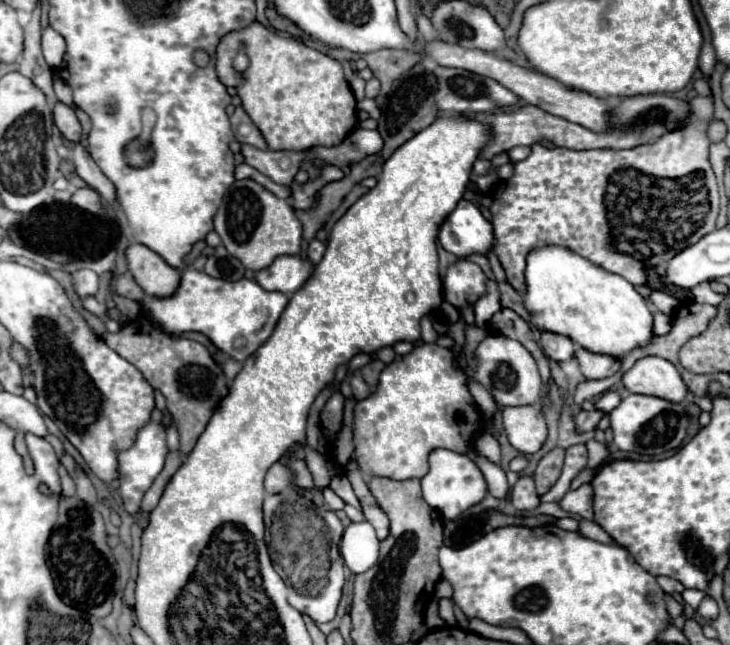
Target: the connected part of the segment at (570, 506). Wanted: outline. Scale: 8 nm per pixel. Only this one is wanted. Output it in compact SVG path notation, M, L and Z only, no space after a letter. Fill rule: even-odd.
M582 484L578 490L570 490L562 500L560 500L560 508L572 514L580 514L586 520L594 520L594 512L592 512L592 486L590 484Z

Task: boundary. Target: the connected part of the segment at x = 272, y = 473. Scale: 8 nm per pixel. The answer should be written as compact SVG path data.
M304 460L300 462L274 462L266 476L264 476L264 490L268 494L278 494L282 490L288 490L290 486L300 486L300 488L314 488L312 474L306 466Z

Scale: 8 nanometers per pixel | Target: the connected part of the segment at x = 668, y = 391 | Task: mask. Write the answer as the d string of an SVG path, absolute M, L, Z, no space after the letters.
M646 356L638 360L624 374L622 384L628 392L666 398L670 402L682 402L688 394L688 388L680 378L676 366L656 356Z

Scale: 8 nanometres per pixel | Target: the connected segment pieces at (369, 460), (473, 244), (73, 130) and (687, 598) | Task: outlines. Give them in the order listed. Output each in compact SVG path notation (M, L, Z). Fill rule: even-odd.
M420 344L404 358L388 364L380 374L380 384L374 394L354 404L354 456L358 456L360 468L372 476L386 476L392 480L422 478L428 470L428 454L434 448L448 448L460 454L468 452L472 432L480 428L480 414L474 408L474 400L466 386L466 376L454 368L452 352L438 344Z
M460 200L446 218L438 234L444 250L458 258L470 254L488 254L494 248L494 228L482 216L480 208L468 200Z
M62 102L54 104L54 124L58 126L58 130L62 132L62 136L70 142L78 142L80 140L80 122L74 114L74 110Z
M684 590L684 592L682 592L682 598L684 598L684 602L686 602L688 606L698 608L698 604L700 604L702 598L704 598L704 594L708 594L708 592L706 592L706 590Z

